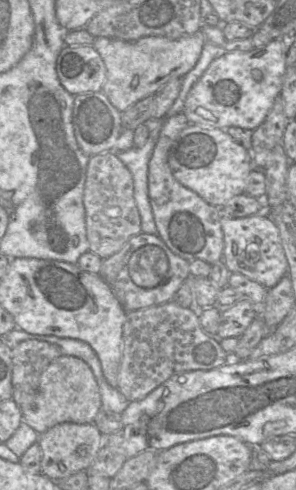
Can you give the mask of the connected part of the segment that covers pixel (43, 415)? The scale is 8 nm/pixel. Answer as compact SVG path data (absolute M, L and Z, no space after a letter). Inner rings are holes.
M62 355L41 374L33 408L22 410L22 421L41 435L60 423L91 424L101 408L99 386L90 366L78 357Z

